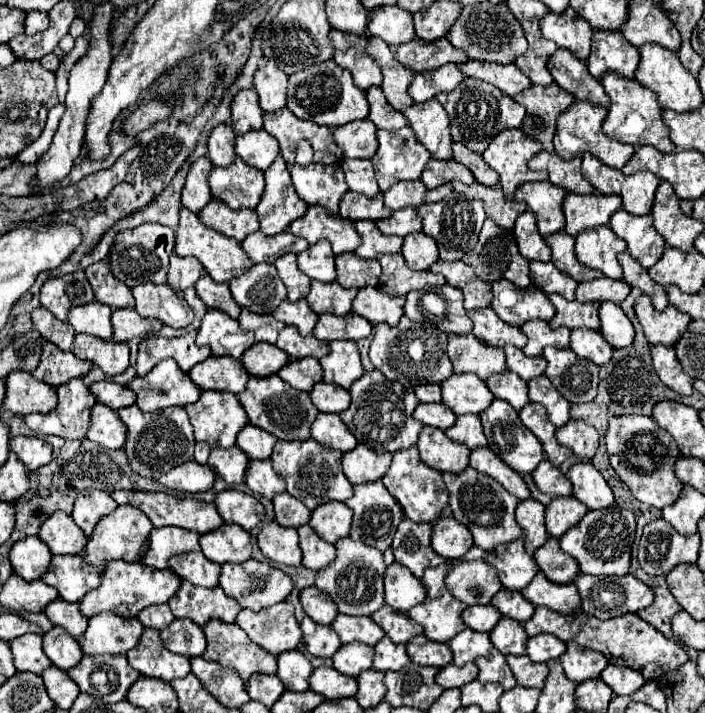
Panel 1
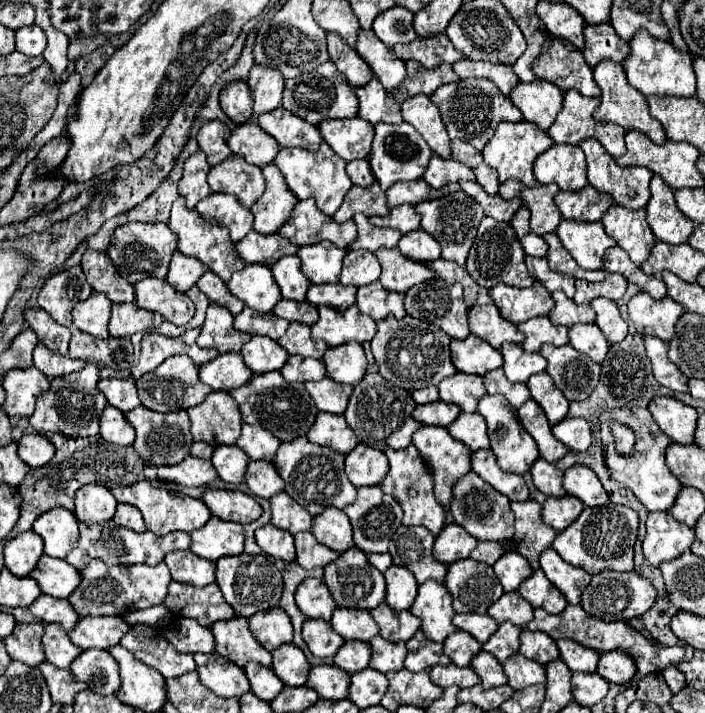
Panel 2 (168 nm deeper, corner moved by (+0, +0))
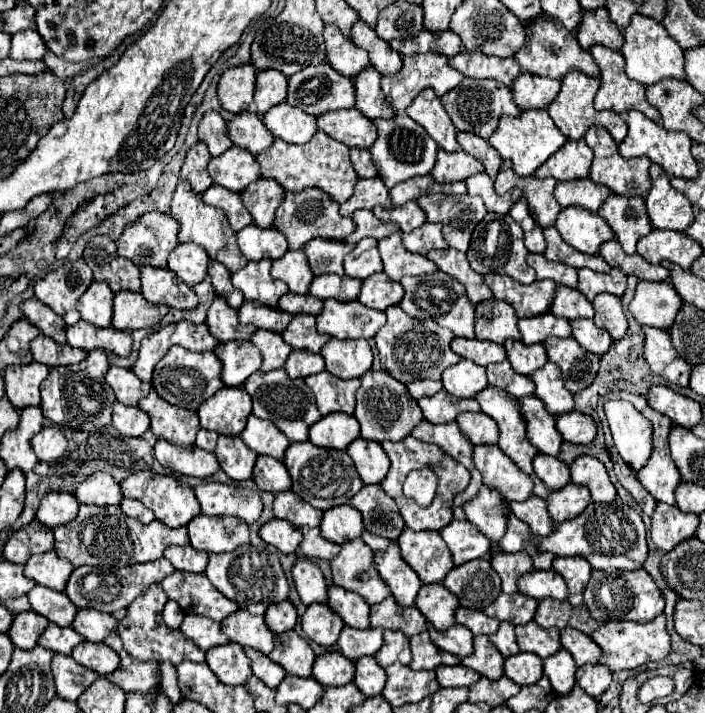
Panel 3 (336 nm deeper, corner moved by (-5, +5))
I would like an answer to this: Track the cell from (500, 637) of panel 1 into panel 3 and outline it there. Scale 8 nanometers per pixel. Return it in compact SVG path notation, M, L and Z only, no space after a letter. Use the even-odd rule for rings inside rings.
M502 622L498 632L494 632L490 636L490 642L498 648L498 652L508 658L508 656L514 656L520 652L518 644L516 644L516 634L514 634L514 626L510 622Z

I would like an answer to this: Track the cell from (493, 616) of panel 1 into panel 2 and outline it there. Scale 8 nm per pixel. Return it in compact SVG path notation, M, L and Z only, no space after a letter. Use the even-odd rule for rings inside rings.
M461 613L461 615L455 615L453 623L459 629L471 633L481 643L485 643L489 639L489 635L495 633L495 629L499 627L499 623L495 623L495 619L491 619L489 615L479 615L479 613Z

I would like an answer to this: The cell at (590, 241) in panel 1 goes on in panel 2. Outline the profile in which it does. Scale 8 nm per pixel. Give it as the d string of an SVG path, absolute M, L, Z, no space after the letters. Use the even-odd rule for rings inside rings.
M563 219L559 229L555 231L563 243L563 247L571 253L583 269L603 269L603 255L609 247L617 243L605 233L605 227L597 223L581 223Z

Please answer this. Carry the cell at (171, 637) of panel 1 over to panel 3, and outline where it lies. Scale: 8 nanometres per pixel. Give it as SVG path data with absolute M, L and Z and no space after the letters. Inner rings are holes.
M186 614L180 630L200 648L200 650L208 650L212 646L220 646L220 644L226 644L230 642L222 630L220 630L220 624L206 618L206 616L200 616L200 614Z

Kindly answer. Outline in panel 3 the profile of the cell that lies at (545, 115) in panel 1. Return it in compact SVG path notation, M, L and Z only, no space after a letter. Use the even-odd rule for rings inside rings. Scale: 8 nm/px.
M522 72L512 84L514 102L522 110L546 108L558 96L558 92L560 92L560 80L528 72Z

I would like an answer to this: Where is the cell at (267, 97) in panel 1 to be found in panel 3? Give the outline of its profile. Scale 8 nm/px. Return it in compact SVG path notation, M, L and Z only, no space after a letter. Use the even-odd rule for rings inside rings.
M264 70L256 74L256 90L254 90L254 104L256 112L262 116L268 108L286 100L286 86L288 78L280 74L280 70Z

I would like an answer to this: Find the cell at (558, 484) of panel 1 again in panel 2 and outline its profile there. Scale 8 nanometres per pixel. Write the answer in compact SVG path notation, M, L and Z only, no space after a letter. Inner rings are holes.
M539 457L531 467L531 475L533 475L535 487L541 493L545 493L547 497L563 497L563 495L567 495L567 491L563 489L563 483L561 483L563 473L553 463Z

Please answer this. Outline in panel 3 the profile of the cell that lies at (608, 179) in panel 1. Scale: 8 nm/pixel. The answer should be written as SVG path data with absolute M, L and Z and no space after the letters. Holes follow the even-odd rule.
M592 126L586 132L584 140L592 148L592 152L594 152L594 162L592 162L592 168L590 168L590 178L596 184L608 186L612 192L622 194L622 196L642 196L642 198L646 198L646 194L650 190L650 174L648 174L650 160L648 158L644 158L644 156L630 158L630 160L622 158L620 152L618 152L618 144L608 134L608 130L602 128L602 126Z

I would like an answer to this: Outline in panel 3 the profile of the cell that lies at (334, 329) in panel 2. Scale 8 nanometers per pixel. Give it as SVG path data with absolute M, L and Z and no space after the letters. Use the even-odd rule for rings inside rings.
M326 300L322 314L316 316L318 332L328 334L338 340L346 338L374 338L376 332L384 326L384 312L370 310L358 300L338 302Z

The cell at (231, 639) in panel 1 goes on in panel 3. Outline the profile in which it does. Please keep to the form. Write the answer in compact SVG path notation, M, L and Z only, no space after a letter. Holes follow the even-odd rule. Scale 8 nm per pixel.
M236 610L222 620L222 632L240 646L250 646L262 654L270 654L274 634L268 630L264 616L252 616L248 610Z

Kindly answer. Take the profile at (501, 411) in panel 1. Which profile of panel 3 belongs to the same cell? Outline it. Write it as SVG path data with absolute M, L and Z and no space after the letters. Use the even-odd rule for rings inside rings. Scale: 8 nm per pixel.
M488 386L476 394L476 400L484 414L498 424L500 450L526 474L532 474L532 460L538 450L526 438L526 422L522 418L518 400L510 398L504 390Z

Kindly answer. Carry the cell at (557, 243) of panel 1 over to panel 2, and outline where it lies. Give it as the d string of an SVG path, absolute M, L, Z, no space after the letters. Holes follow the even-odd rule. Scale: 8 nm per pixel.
M547 233L543 235L543 239L549 243L549 253L547 253L547 261L549 261L549 267L557 273L565 273L565 275L571 275L575 279L587 279L587 281L603 281L605 279L605 269L599 269L599 271L587 271L587 269L581 269L573 257L569 255L569 251L563 247L563 243L559 241L559 237L555 233Z

